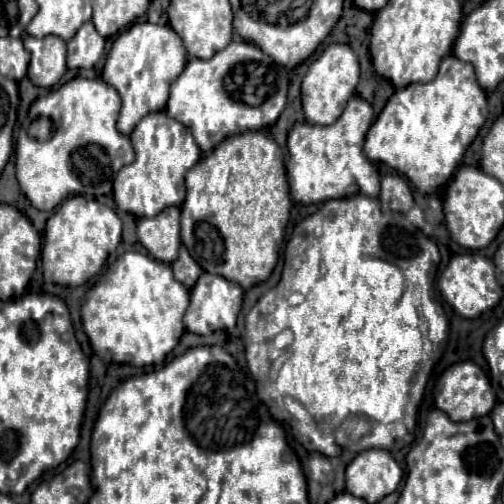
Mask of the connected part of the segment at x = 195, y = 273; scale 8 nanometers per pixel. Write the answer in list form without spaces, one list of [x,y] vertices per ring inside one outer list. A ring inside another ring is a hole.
[[[184,245],[180,247],[180,255],[178,255],[178,259],[172,263],[172,269],[174,269],[174,277],[176,277],[180,283],[184,283],[188,289],[192,289],[192,285],[196,283],[196,279],[198,279],[200,273],[202,273],[200,265],[190,257],[190,253],[186,251]]]

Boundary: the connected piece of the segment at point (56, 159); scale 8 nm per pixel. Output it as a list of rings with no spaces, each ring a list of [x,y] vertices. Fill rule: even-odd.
[[[74,77],[64,83],[58,91],[52,91],[30,105],[26,123],[22,125],[16,141],[16,177],[22,193],[40,211],[52,211],[64,199],[72,195],[110,197],[114,175],[134,161],[130,139],[116,129],[120,111],[120,95],[114,87],[104,83],[100,77],[82,79]]]

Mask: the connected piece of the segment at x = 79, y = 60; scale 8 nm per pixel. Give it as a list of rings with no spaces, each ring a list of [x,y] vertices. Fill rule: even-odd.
[[[84,23],[78,33],[68,41],[68,69],[92,69],[96,61],[104,53],[104,37],[98,35],[96,27],[92,23]]]

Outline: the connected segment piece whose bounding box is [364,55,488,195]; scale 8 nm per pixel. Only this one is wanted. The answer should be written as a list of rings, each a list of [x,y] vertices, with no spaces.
[[[446,55],[434,81],[412,83],[388,99],[366,133],[364,153],[370,161],[382,161],[406,175],[420,193],[434,193],[452,179],[486,117],[486,93],[478,87],[474,67]]]

